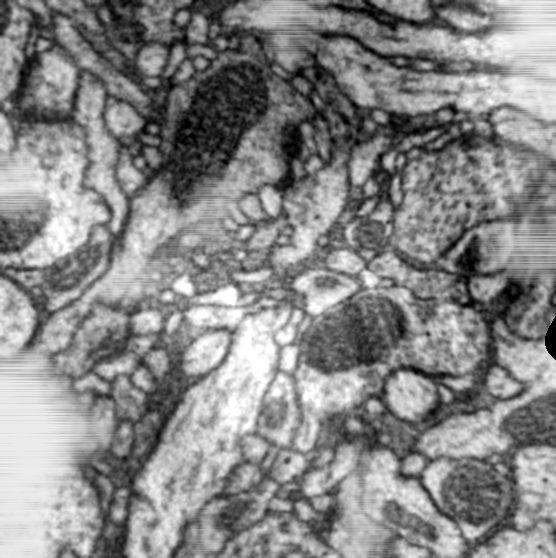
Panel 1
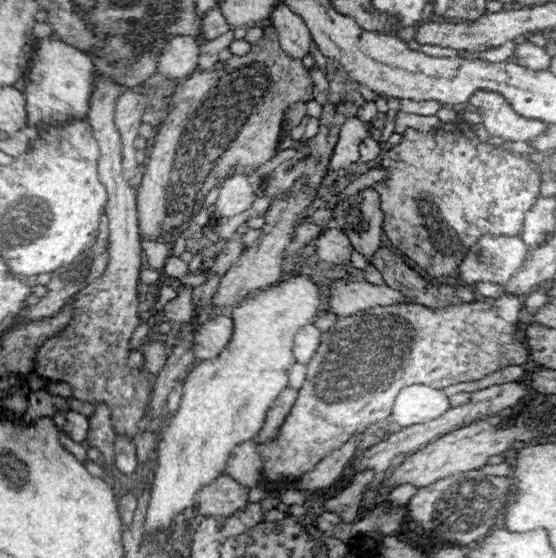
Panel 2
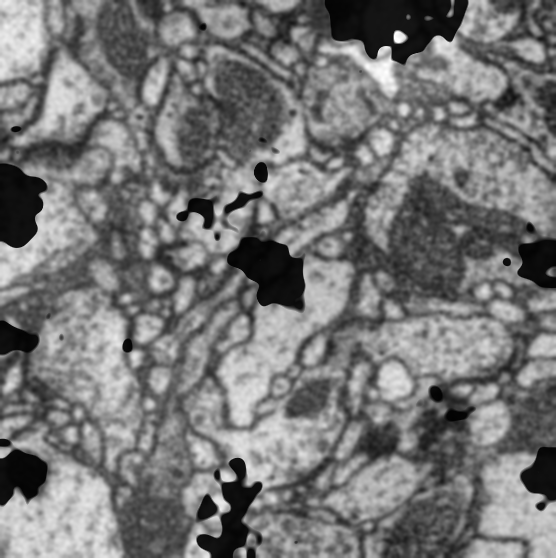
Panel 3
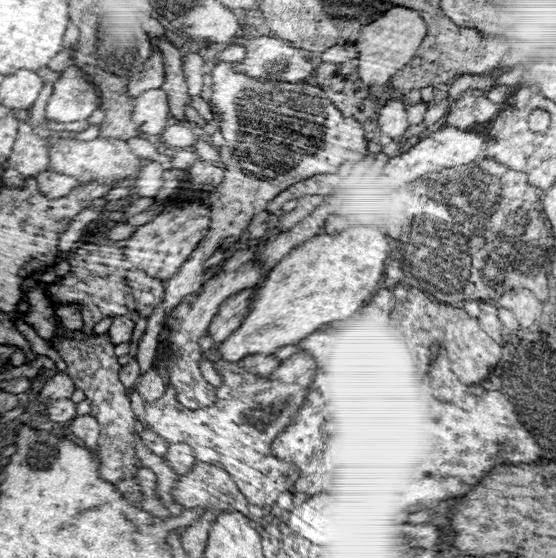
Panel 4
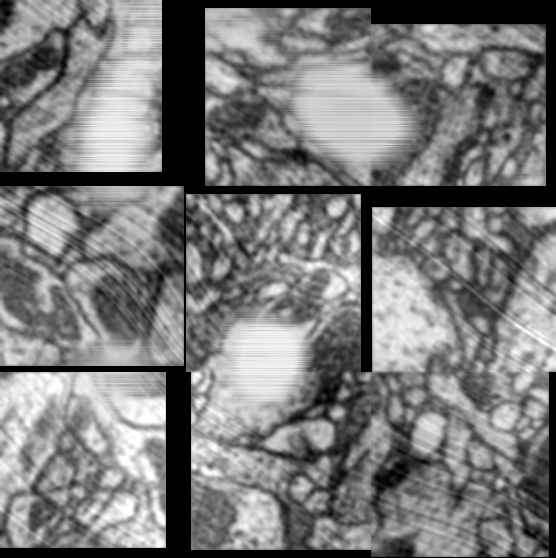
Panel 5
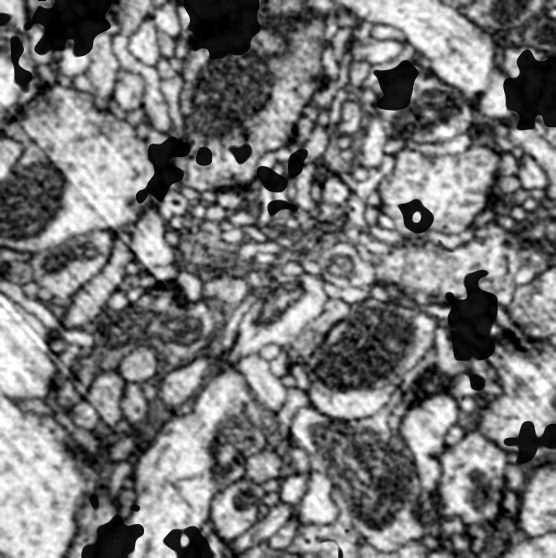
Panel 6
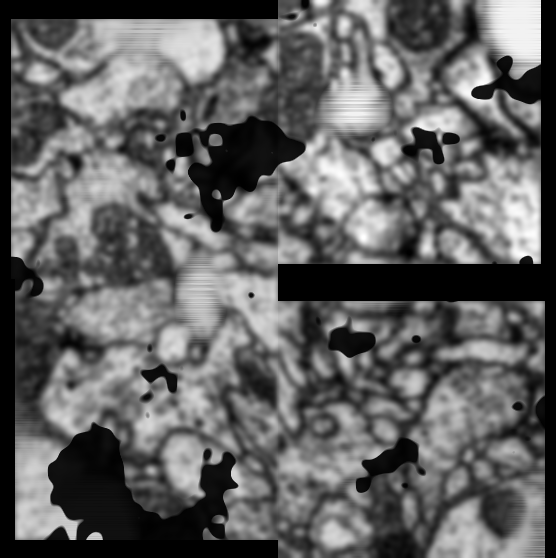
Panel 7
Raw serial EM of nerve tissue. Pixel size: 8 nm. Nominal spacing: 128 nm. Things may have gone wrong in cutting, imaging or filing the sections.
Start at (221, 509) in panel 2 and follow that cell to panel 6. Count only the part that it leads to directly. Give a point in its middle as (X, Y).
(266, 465)

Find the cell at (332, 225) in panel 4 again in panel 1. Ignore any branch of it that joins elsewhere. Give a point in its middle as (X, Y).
(342, 262)

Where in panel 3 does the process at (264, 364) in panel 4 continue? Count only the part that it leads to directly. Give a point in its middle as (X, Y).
(281, 385)

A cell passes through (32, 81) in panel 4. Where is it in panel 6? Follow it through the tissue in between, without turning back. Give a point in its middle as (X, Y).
(3, 154)

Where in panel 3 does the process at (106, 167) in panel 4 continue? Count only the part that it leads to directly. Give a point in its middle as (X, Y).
(112, 134)

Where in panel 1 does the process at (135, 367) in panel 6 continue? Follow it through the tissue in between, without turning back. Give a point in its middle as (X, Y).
(158, 362)

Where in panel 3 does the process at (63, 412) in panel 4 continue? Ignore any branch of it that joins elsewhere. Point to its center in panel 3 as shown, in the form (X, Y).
(70, 435)

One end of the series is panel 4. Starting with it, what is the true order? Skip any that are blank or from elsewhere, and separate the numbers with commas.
4, 7, 3, 2, 1, 5, 6

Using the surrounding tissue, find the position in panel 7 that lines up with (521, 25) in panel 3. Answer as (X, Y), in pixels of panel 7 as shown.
(35, 55)

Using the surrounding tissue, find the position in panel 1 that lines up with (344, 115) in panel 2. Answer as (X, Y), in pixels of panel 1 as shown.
(345, 141)

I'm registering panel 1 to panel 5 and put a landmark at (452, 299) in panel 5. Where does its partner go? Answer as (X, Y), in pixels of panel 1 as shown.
(91, 456)

